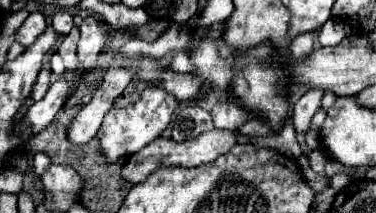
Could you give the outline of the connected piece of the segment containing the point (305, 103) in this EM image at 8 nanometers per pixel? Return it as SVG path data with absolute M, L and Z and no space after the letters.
M310 89L307 90L295 104L293 108L293 128L297 134L303 134L309 130L309 124L311 124L311 118L313 114L319 110L321 106L321 96L323 96L323 90Z

